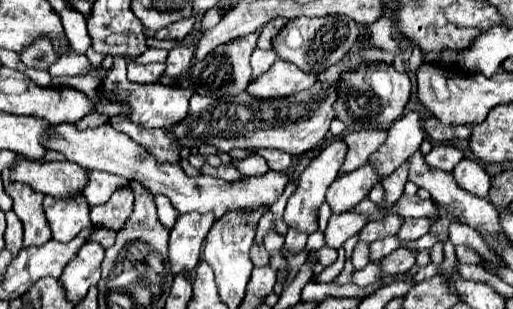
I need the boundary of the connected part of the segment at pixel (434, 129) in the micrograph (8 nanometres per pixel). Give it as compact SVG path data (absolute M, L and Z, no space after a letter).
M428 118L424 122L424 130L434 142L442 144L442 142L450 142L456 138L468 138L472 132L472 126L444 126L436 118Z

